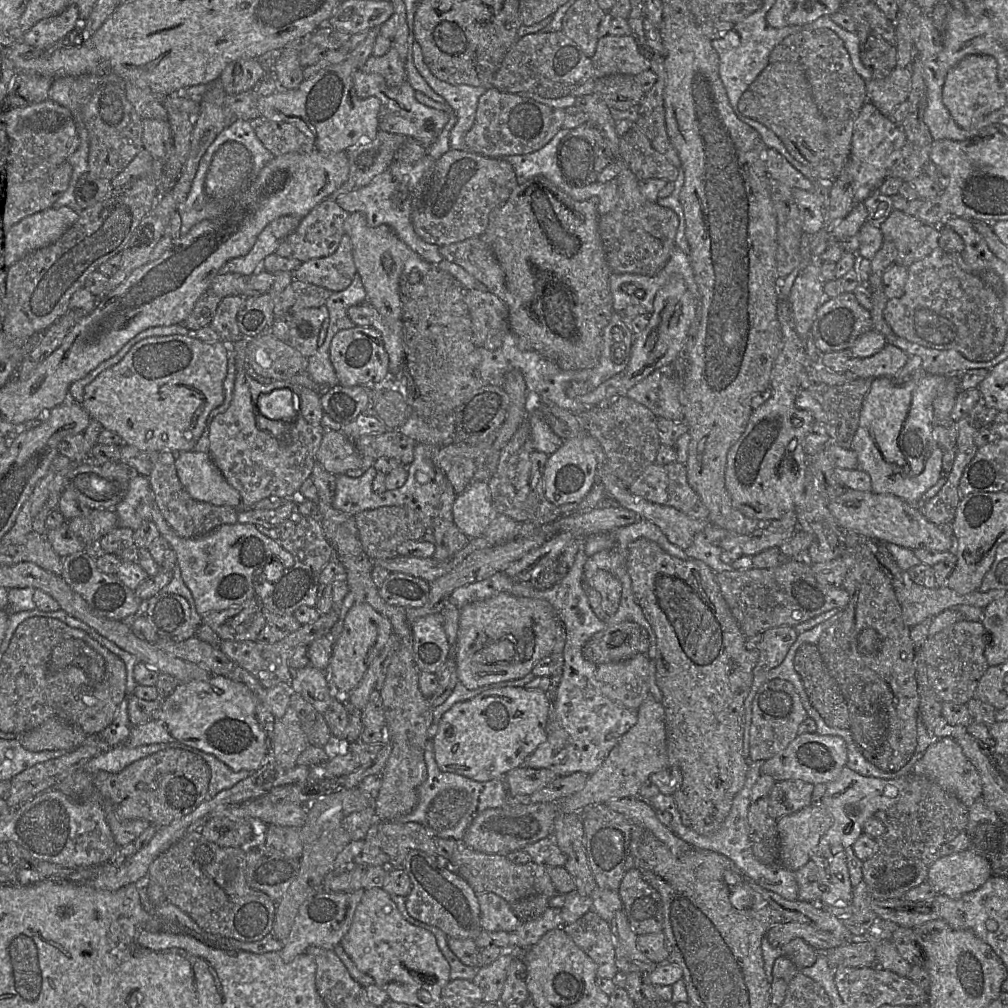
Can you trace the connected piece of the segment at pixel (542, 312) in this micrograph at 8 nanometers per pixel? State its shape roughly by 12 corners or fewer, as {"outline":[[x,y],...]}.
{"outline":[[518,184],[480,236],[509,330],[591,369],[614,312],[598,197]]}

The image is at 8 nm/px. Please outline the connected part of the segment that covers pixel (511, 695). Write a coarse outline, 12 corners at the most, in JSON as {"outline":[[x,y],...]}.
{"outline":[[548,693],[457,702],[432,739],[442,772],[505,778],[546,741]]}

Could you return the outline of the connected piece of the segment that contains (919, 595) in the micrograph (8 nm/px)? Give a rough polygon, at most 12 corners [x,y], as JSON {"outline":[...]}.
{"outline":[[910,578],[894,592],[909,628],[951,607],[985,608],[1005,590],[960,595]]}

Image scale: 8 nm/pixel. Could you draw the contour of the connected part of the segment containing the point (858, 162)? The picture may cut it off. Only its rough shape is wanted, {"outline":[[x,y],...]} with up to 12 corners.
{"outline":[[865,102],[849,162],[855,203],[887,178],[904,130]]}

